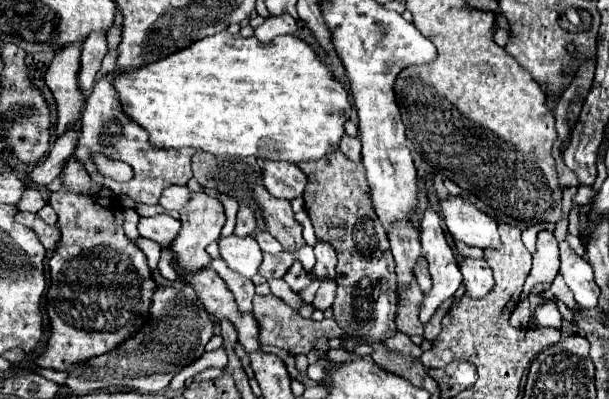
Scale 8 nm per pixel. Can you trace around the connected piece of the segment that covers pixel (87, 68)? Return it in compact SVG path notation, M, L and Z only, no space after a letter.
M92 32L86 40L84 40L84 50L82 50L82 66L80 66L80 88L88 94L94 86L94 78L100 70L102 58L106 56L108 46L106 46L106 36L102 36L102 32Z

